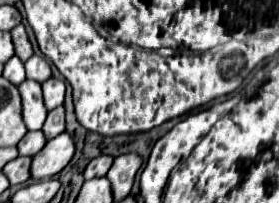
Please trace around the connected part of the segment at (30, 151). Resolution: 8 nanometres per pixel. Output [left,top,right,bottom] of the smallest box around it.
[19,130,45,156]

